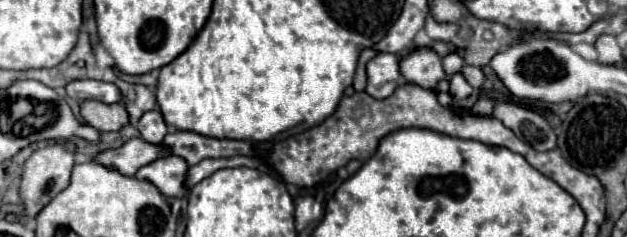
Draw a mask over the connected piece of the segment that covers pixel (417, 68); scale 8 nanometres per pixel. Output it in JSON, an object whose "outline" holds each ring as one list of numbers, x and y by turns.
{"outline":[[420,48,412,54,408,54,400,64,402,76,418,86,424,86,428,90,434,90,436,84,446,78,442,68,442,58,432,52,430,48]]}

